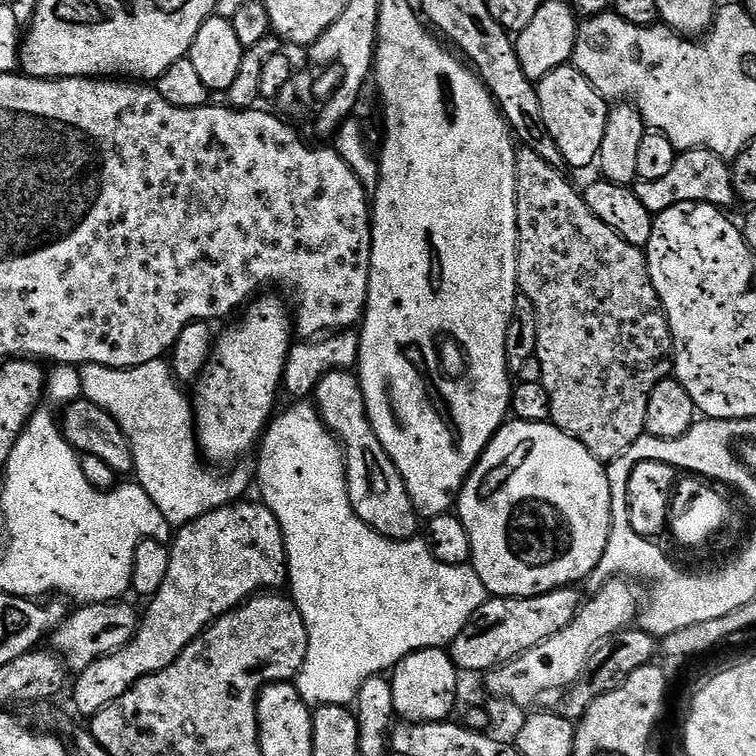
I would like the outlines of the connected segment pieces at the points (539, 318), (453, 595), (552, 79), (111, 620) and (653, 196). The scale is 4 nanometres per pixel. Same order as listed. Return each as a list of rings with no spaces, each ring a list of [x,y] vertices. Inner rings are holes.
[[[523,146],[516,150],[516,221],[518,222],[518,238],[516,239],[516,283],[519,295],[530,298],[536,315],[536,329],[538,330],[538,342],[536,343],[536,359],[541,363],[541,386],[550,394],[551,423],[557,428],[570,434],[594,458],[601,462],[611,462],[618,458],[639,436],[645,435],[646,406],[650,406],[650,390],[658,386],[658,382],[669,379],[674,372],[674,353],[672,350],[672,335],[668,325],[668,316],[664,313],[662,302],[658,298],[658,290],[654,290],[654,282],[650,278],[648,269],[648,257],[645,249],[630,246],[602,218],[598,218],[586,206],[581,189],[575,188],[570,181],[564,177],[561,169],[550,166],[550,162],[542,159],[538,153]]]
[[[292,402],[292,405],[284,413],[277,415],[275,419],[265,428],[262,439],[258,444],[260,460],[255,461],[256,478],[255,487],[260,487],[259,499],[278,518],[280,529],[284,535],[284,549],[288,559],[288,582],[292,601],[298,606],[302,618],[306,622],[306,634],[308,635],[308,645],[306,646],[306,662],[302,662],[302,670],[297,674],[294,681],[296,688],[302,694],[302,698],[309,706],[319,706],[322,704],[343,704],[352,706],[356,703],[358,690],[362,690],[362,682],[366,678],[383,676],[391,673],[397,664],[400,664],[410,654],[420,652],[423,648],[447,649],[458,634],[474,618],[474,614],[489,599],[488,588],[478,578],[476,569],[468,564],[458,566],[446,566],[446,562],[438,562],[434,554],[428,552],[428,547],[424,545],[423,539],[413,538],[411,540],[391,540],[382,534],[378,534],[354,510],[354,506],[348,497],[348,480],[344,476],[344,449],[341,441],[333,436],[332,431],[324,425],[324,420],[320,416],[320,409],[312,402]]]
[[[571,63],[550,70],[536,84],[538,102],[542,102],[542,122],[546,122],[546,130],[550,130],[550,138],[554,138],[554,146],[562,154],[565,165],[572,168],[588,168],[597,163],[602,150],[602,137],[606,134],[609,101],[590,86],[590,82],[573,68]]]
[[[113,602],[111,604],[85,604],[77,607],[77,612],[69,611],[64,622],[51,633],[51,651],[61,657],[69,673],[78,674],[86,670],[94,662],[111,652],[117,652],[122,646],[131,642],[138,627],[138,612],[135,612],[128,602]]]
[[[705,148],[683,149],[663,178],[654,178],[654,182],[636,180],[634,191],[638,202],[642,202],[642,206],[646,206],[646,210],[653,214],[670,210],[670,206],[678,206],[682,202],[712,204],[721,210],[728,210],[738,200],[729,161]]]

